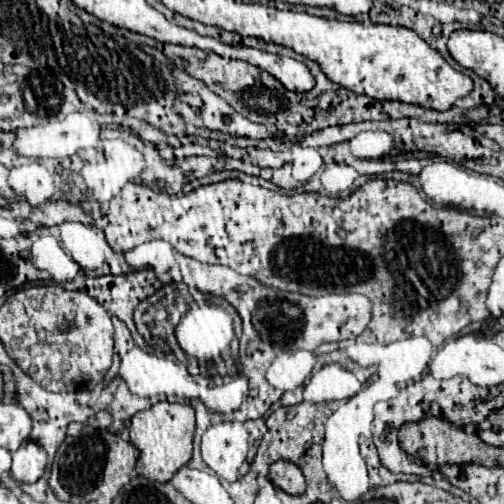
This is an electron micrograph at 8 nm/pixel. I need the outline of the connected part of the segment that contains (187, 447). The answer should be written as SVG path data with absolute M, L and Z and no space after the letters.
M157 402L149 410L137 412L131 418L131 442L141 452L137 460L137 472L155 482L169 482L173 474L191 460L193 434L195 434L195 410L187 404Z

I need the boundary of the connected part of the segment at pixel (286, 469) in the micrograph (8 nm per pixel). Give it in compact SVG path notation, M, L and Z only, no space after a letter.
M279 460L279 462L271 464L269 478L271 478L275 488L279 488L279 490L283 490L287 494L297 496L297 494L305 492L305 476L293 462Z

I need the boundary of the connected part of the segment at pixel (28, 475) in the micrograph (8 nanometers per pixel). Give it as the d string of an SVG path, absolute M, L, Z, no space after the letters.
M27 440L21 444L19 450L13 452L13 466L11 466L11 478L19 480L19 482L27 482L33 484L37 482L47 466L47 454L45 450Z

